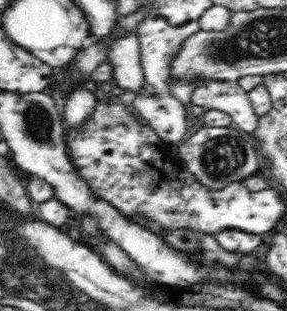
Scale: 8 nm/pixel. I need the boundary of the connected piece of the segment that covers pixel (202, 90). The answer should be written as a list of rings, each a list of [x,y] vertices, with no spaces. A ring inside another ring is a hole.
[[[207,81],[193,85],[192,105],[199,105],[207,110],[219,110],[229,114],[236,127],[246,132],[255,141],[255,129],[259,116],[251,106],[248,93],[238,81]]]

